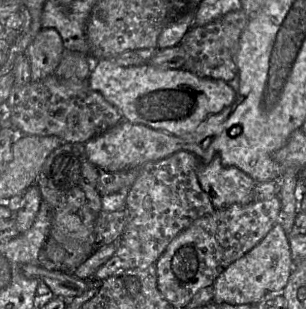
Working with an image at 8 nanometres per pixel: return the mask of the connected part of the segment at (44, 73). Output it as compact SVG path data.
M41 28L24 52L30 64L31 81L38 81L53 74L64 49L57 30Z

